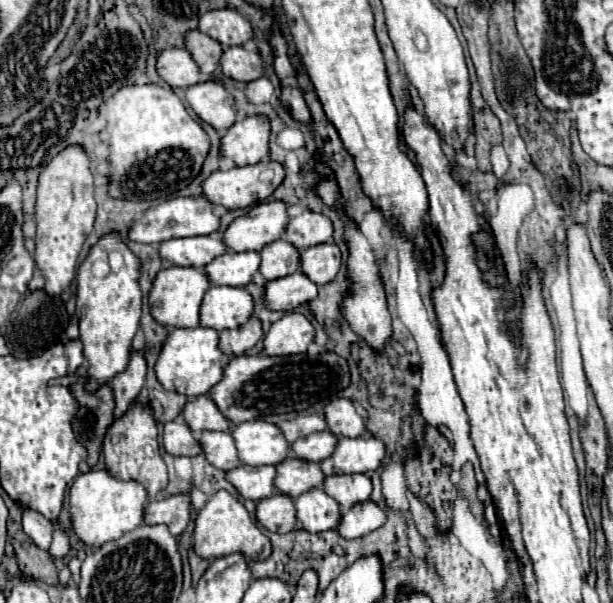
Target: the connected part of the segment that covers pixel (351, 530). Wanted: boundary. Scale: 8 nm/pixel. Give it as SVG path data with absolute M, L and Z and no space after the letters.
M374 500L352 506L338 524L338 532L344 538L360 538L386 524L386 510Z

